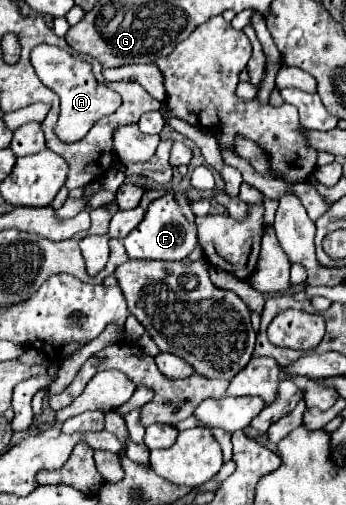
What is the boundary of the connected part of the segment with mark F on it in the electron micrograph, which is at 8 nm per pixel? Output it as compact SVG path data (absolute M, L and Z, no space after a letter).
M168 192L166 196L154 200L138 228L124 238L124 248L130 260L184 260L196 246L198 240L194 214L182 192Z

